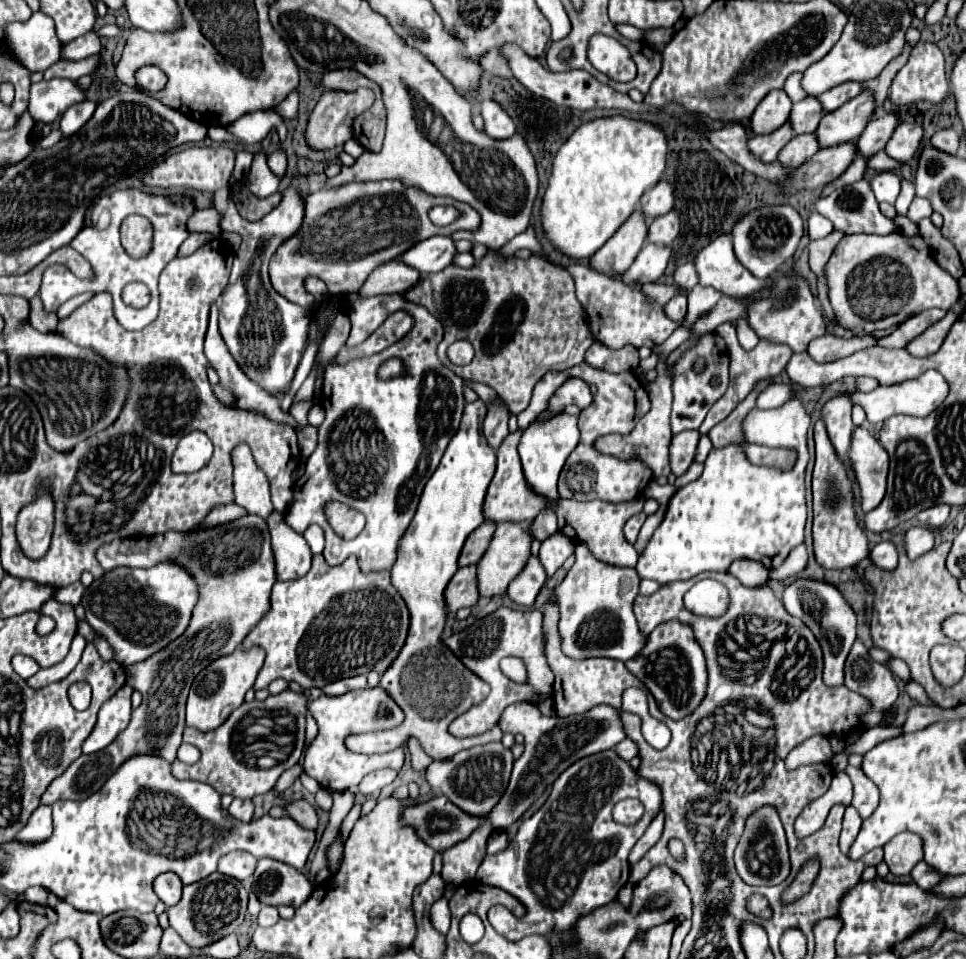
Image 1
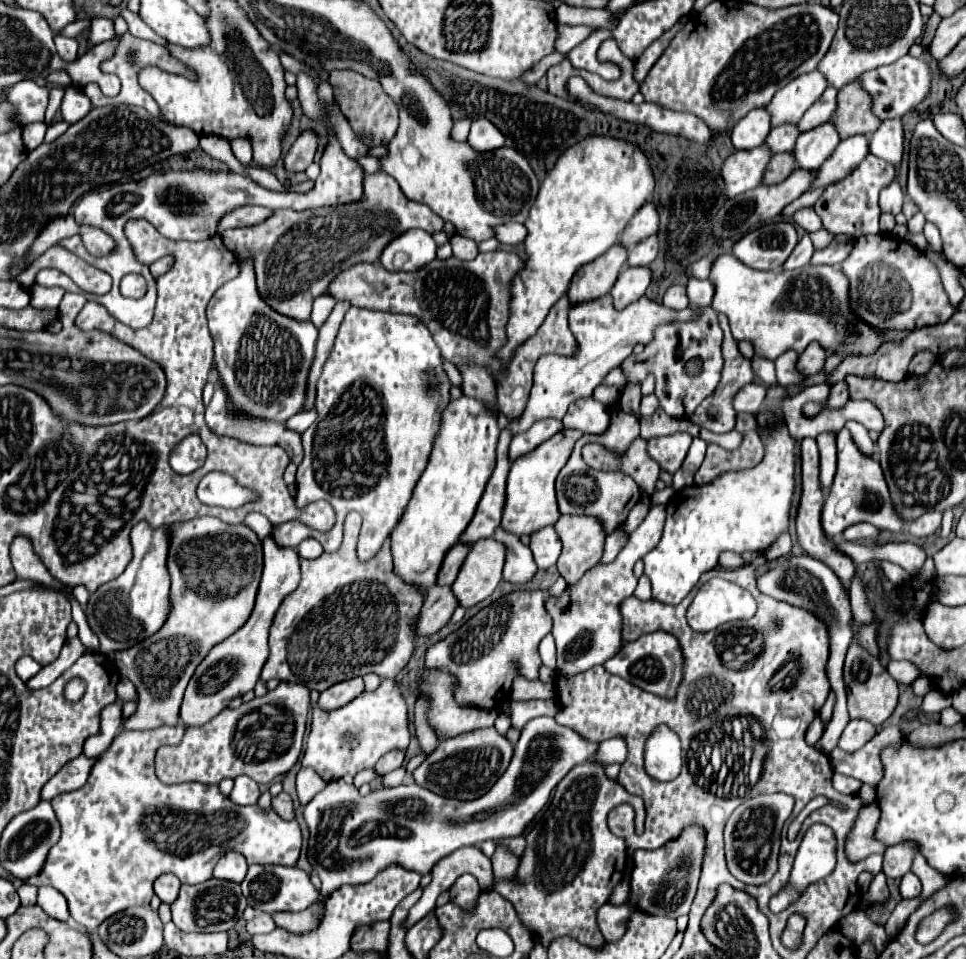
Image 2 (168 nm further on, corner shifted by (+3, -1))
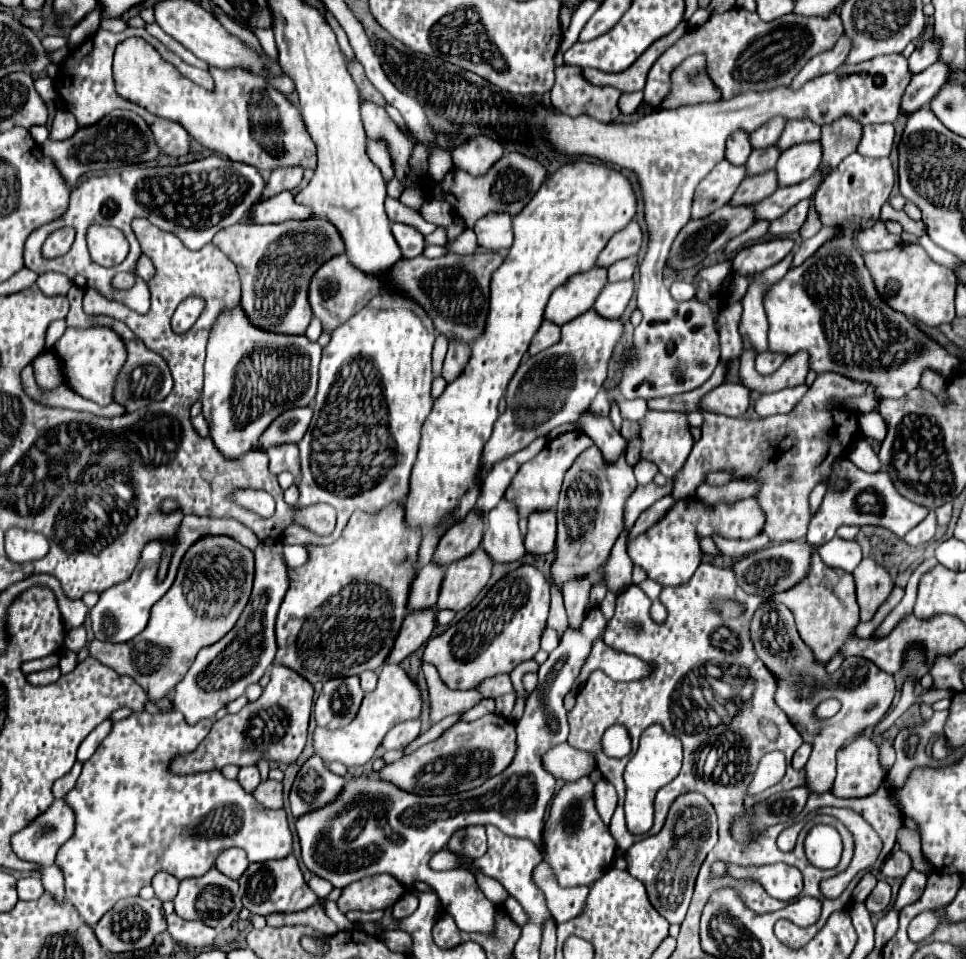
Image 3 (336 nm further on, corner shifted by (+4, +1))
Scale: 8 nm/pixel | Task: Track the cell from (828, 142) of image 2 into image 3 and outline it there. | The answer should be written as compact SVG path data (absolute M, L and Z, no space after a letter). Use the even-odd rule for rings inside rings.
M820 141L798 143L798 145L782 151L782 155L776 163L780 187L796 185L802 179L808 179L818 169L820 163L822 163L822 145L820 145Z

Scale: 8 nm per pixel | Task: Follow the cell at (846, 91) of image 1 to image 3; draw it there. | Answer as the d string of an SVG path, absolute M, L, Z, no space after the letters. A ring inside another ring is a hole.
M792 119L786 123L786 129L782 133L782 137L778 139L778 147L784 151L792 145L804 143L804 141L816 141L820 139L820 125L816 125L814 121L806 119Z

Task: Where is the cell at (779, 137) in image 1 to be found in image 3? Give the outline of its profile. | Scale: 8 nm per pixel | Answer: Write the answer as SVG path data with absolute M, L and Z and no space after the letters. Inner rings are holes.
M726 159L722 163L718 163L710 175L706 175L706 179L702 179L702 183L696 187L696 195L694 195L694 203L692 203L692 219L698 217L706 217L712 211L716 211L718 207L726 205L732 195L736 193L738 185L742 183L742 179L746 177L746 167L740 165L732 165Z

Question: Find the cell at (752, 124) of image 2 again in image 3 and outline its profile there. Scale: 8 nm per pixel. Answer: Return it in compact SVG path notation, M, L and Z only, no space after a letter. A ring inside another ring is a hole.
M734 131L726 143L726 159L734 165L744 165L752 153L750 135L746 131Z

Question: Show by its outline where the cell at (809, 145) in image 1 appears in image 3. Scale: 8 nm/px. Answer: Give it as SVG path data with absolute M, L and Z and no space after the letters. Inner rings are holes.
M774 169L760 175L750 175L740 183L730 203L760 203L762 199L770 197L778 187L780 185L778 185L778 177Z

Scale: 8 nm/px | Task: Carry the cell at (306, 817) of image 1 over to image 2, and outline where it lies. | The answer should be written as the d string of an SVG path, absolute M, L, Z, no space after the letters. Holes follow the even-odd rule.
M281 791L277 797L273 797L271 799L271 807L273 807L273 811L277 811L277 815L281 817L281 819L293 819L295 815L293 815L293 801L291 801L291 797L285 793L285 791Z

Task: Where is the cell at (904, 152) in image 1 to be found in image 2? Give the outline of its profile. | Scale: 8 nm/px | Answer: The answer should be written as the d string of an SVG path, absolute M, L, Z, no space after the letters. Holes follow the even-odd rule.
M901 119L881 121L879 129L869 137L869 153L899 165L903 157L903 125Z

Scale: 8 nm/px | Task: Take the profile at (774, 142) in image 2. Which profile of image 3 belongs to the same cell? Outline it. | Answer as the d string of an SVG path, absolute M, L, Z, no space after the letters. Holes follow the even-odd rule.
M776 145L766 147L766 149L754 149L750 153L750 159L746 161L748 175L756 175L756 173L764 173L764 171L774 169L778 157L780 157L780 149Z

